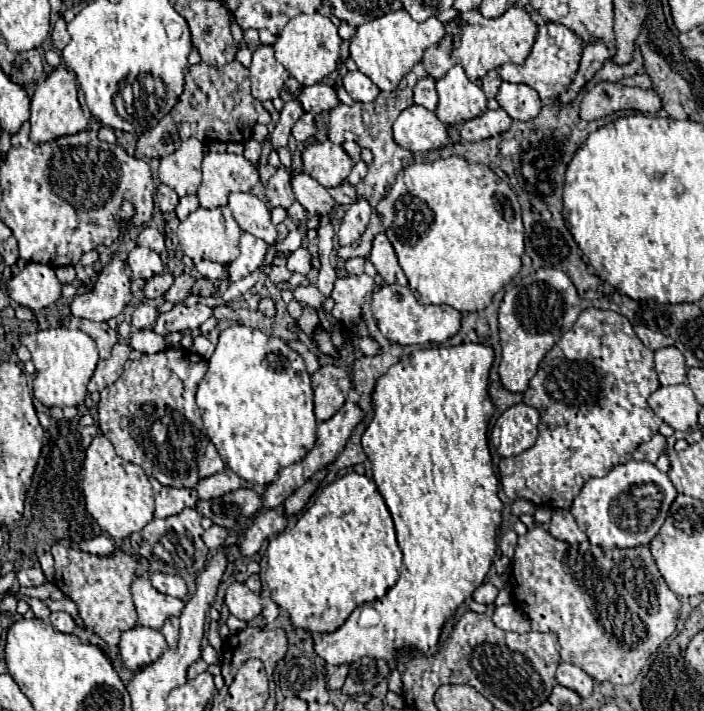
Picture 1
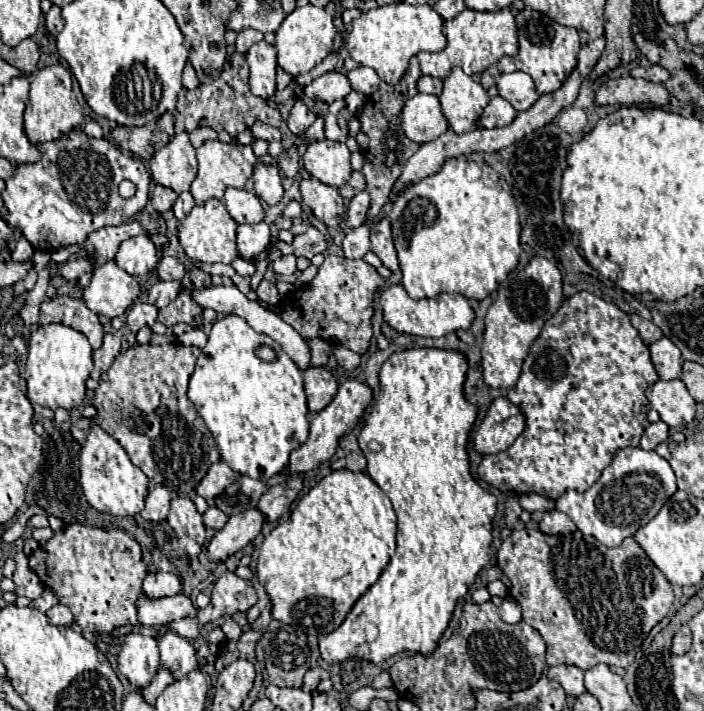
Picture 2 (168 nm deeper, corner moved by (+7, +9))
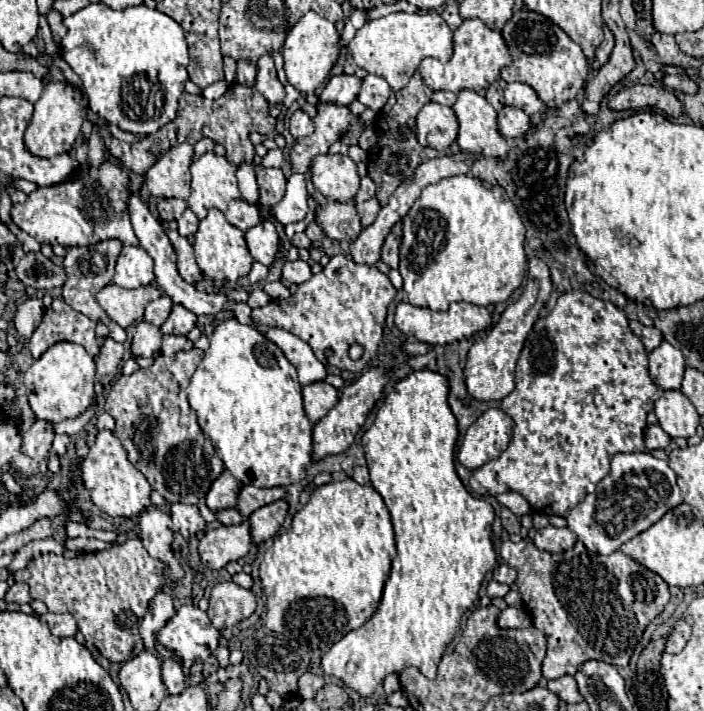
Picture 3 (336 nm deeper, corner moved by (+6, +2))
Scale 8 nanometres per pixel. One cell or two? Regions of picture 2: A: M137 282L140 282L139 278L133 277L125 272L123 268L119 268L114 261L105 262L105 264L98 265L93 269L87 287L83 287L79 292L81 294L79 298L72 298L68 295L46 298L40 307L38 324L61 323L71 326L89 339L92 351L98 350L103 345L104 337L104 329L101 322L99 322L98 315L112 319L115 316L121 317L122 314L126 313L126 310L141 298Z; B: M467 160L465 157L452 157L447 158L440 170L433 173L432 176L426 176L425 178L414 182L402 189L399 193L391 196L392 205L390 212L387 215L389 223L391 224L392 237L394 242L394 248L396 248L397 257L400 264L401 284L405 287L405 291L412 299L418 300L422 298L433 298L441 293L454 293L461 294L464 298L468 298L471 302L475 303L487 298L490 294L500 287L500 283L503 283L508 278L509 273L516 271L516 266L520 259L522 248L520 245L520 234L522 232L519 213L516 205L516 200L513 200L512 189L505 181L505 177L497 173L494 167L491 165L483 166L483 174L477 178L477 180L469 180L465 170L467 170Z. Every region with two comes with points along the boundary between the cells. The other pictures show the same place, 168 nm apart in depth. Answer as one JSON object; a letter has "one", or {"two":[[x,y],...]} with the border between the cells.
{"A":{"two":[[79,297],[86,307],[98,314]]},"B":"one"}

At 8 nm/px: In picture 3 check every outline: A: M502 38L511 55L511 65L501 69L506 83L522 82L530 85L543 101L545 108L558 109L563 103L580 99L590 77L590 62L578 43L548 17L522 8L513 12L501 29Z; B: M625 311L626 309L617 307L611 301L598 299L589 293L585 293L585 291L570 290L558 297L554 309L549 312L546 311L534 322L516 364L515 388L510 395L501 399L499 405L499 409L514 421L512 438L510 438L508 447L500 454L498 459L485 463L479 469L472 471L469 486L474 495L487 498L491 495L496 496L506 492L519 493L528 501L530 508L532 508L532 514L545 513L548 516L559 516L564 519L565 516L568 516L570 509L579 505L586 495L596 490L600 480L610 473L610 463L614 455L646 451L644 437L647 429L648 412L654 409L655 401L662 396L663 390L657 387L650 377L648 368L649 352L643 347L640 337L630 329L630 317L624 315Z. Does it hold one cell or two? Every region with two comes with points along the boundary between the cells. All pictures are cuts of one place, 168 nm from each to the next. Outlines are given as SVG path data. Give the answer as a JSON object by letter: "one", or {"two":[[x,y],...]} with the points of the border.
{"A":"one","B":"one"}

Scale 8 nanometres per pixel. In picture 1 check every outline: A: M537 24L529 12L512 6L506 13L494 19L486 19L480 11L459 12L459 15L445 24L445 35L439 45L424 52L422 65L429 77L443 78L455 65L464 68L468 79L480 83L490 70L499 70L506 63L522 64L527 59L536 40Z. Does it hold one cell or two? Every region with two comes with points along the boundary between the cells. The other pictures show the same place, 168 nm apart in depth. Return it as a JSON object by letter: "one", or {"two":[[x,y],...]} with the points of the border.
{"A":"one"}

